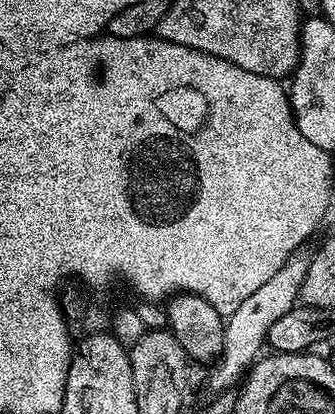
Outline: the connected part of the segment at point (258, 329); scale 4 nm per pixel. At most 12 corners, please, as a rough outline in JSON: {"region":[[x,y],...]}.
{"region":[[296,252],[225,319],[214,392],[231,389],[299,305],[309,253]]}

